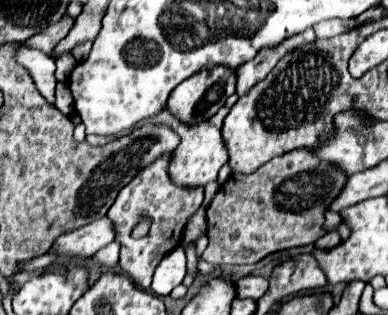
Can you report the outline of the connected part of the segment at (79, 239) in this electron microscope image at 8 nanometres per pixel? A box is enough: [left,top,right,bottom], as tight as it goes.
[50,216,114,260]

